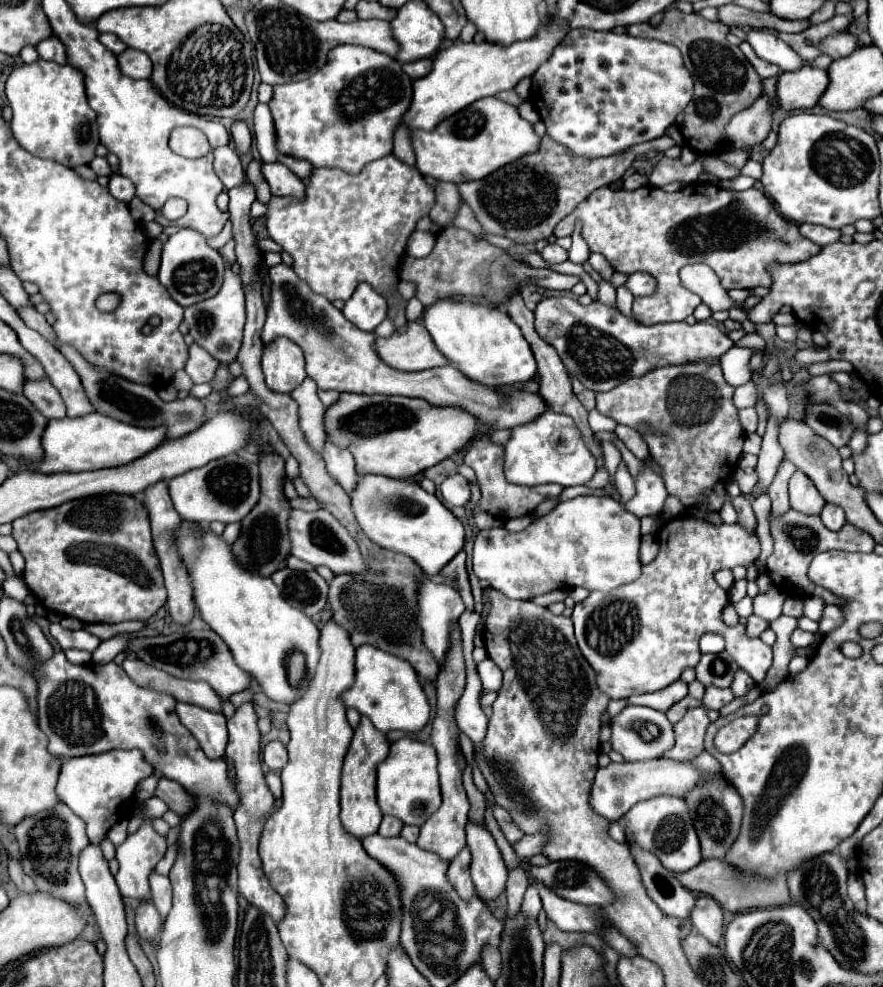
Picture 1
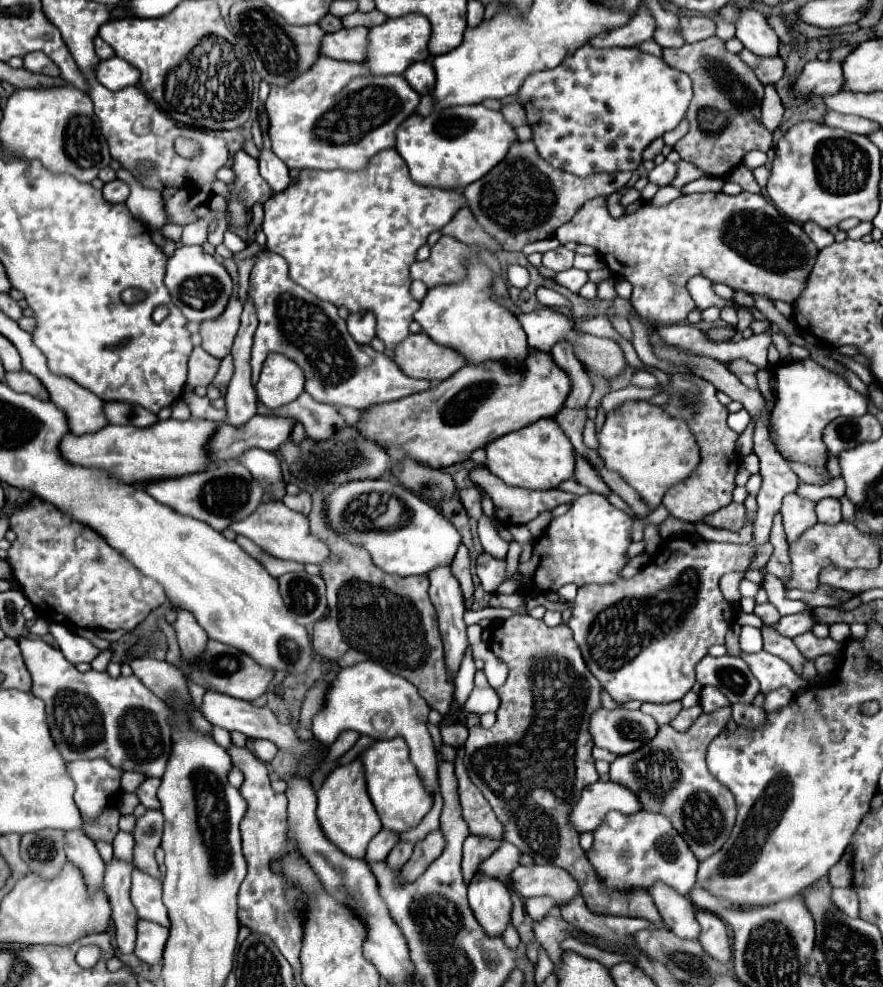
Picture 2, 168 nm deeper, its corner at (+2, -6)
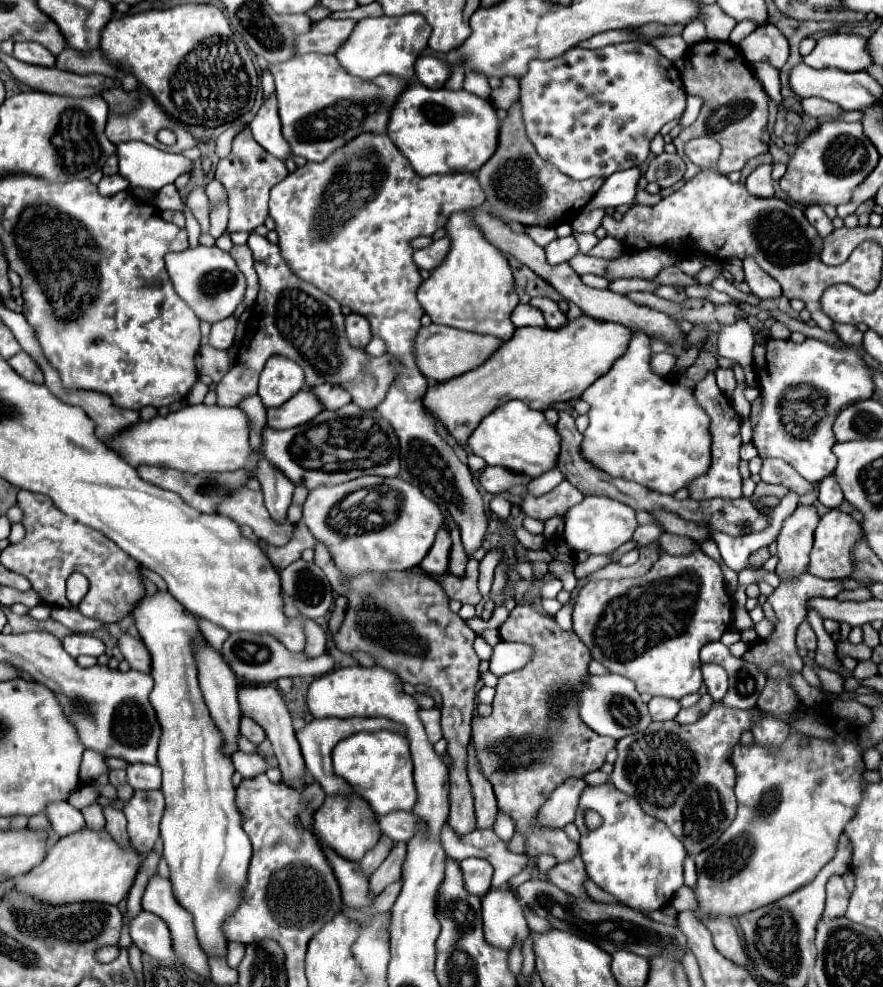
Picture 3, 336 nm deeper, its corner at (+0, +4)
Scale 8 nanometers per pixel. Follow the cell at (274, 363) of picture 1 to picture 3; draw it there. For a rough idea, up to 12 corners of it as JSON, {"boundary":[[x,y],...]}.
{"boundary":[[271,357],[259,377],[267,409],[289,401],[305,385],[303,369]]}

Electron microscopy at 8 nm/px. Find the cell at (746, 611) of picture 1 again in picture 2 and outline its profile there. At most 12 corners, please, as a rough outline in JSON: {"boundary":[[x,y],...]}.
{"boundary":[[739,611],[735,621],[739,625],[761,627],[763,621],[755,613]]}

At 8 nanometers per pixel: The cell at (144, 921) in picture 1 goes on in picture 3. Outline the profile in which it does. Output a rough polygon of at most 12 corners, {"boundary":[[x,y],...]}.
{"boundary":[[141,911],[129,923],[133,943],[151,957],[173,959],[163,919]]}

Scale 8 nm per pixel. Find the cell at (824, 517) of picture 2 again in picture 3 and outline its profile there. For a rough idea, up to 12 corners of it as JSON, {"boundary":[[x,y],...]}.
{"boundary":[[833,475],[819,481],[819,501],[839,507],[843,493]]}

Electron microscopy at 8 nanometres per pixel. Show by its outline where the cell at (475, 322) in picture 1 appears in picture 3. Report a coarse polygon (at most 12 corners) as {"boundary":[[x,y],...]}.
{"boundary":[[469,209],[419,285],[433,323],[509,341],[517,307],[505,255]]}

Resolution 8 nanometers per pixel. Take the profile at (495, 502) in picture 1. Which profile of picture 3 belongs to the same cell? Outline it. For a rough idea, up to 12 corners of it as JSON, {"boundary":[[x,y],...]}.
{"boundary":[[569,481],[533,497],[525,487],[509,493],[521,497],[525,515],[547,521],[565,515],[583,501],[583,493]]}

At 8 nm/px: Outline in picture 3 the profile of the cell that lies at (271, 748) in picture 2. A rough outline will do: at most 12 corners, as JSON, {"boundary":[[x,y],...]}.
{"boundary":[[241,719],[241,735],[259,745],[265,731],[253,719]]}

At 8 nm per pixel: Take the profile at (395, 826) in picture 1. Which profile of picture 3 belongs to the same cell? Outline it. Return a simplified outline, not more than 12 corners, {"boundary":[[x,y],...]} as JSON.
{"boundary":[[389,837],[361,859],[361,873],[371,873],[385,861],[393,847]]}

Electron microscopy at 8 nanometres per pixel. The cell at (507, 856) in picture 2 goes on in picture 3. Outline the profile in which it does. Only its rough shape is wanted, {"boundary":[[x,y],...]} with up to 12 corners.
{"boundary":[[463,859],[459,869],[469,893],[491,887],[493,867],[483,859]]}

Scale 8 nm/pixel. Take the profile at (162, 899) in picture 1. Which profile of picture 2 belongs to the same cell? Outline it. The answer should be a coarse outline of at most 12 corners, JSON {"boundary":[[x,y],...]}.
{"boundary":[[149,809],[137,819],[135,867],[159,879],[155,849],[165,817]]}

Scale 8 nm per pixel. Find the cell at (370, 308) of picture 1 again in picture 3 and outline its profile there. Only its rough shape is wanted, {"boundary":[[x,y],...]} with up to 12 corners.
{"boundary":[[345,317],[349,343],[365,347],[373,337],[365,317]]}

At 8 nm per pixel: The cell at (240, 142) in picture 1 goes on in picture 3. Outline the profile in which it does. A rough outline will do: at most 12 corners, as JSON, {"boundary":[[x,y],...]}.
{"boundary":[[251,137],[233,139],[215,179],[229,193],[229,231],[269,217],[269,191],[289,171]]}

